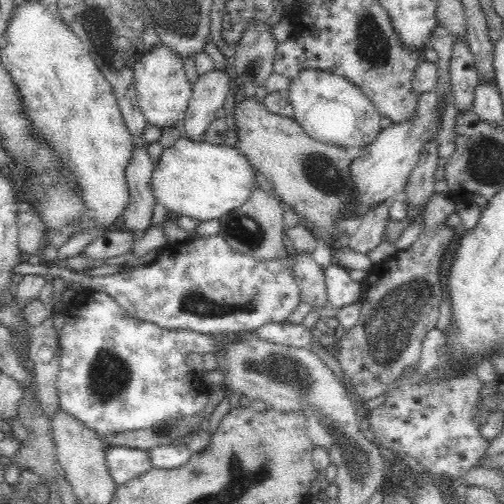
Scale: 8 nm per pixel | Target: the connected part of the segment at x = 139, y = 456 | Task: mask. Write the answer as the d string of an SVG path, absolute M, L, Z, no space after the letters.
M125 446L106 447L104 462L108 474L117 485L123 485L152 468L145 450Z

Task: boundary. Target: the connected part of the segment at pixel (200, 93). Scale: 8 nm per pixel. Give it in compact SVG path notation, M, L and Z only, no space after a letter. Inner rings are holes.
M214 68L205 74L199 75L191 85L190 104L187 108L182 133L189 139L198 142L204 141L202 132L215 119L214 113L222 108L228 94L231 78L224 70Z

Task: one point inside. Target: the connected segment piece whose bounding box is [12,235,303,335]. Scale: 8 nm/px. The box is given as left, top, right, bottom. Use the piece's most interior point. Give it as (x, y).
(202, 285)

